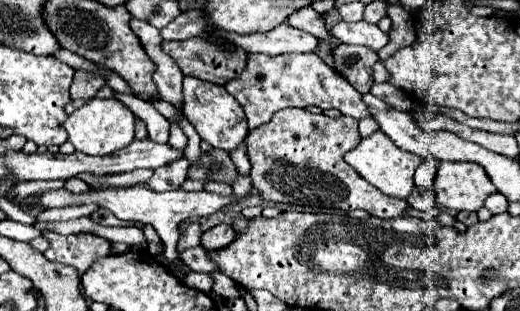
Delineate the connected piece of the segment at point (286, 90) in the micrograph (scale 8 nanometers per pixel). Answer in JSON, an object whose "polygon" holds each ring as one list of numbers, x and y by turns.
{"polygon":[[248,54,246,60,246,68,238,74,238,78,232,78,226,86,224,86,236,100,238,104,244,108,246,118,248,118,248,128,256,128,260,124,270,122,270,118,284,108,296,106,296,108,306,108,306,106,318,106,322,110,326,108,338,108,344,116,352,116,356,120,370,116,368,106,362,102,360,92,354,90,332,66,328,66,322,58,318,58,316,54,282,54,282,56,266,56,266,54]]}

